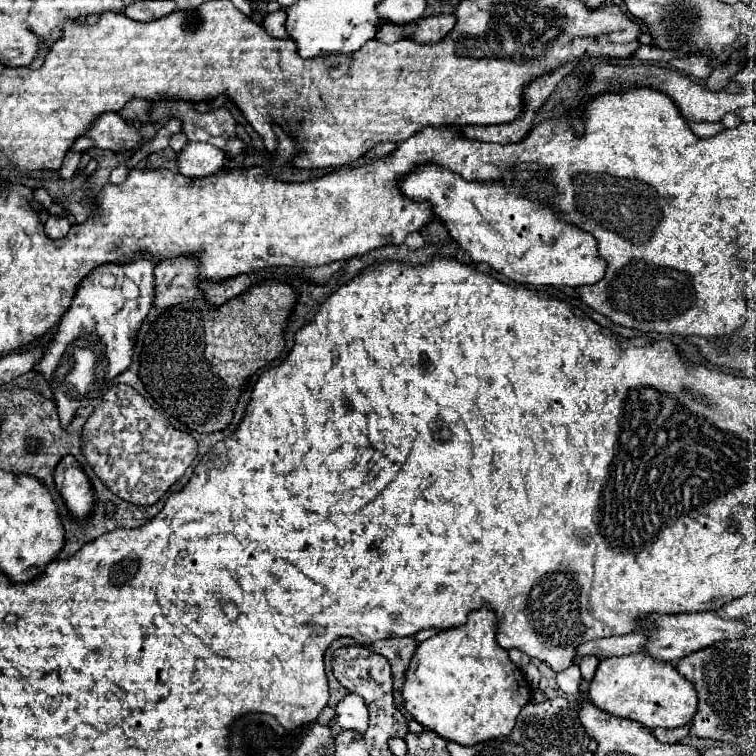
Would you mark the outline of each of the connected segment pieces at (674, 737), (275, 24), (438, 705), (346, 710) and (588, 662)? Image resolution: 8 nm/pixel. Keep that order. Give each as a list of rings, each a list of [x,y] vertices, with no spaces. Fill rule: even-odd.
[[[685,725],[685,727],[677,727],[677,729],[655,729],[655,731],[651,731],[651,733],[653,733],[653,737],[655,737],[659,743],[677,743],[679,739],[687,737],[689,727]]]
[[[275,11],[275,13],[267,13],[265,15],[265,21],[263,21],[263,27],[267,29],[269,35],[273,37],[285,37],[285,29],[281,27],[281,21],[285,21],[285,11]]]
[[[481,607],[467,615],[465,625],[439,631],[419,643],[403,685],[405,709],[417,723],[465,747],[507,737],[513,731],[519,711],[531,699],[531,689],[495,637],[495,613]]]
[[[345,695],[339,705],[335,707],[335,717],[337,717],[337,725],[343,729],[357,729],[357,731],[365,731],[367,729],[367,721],[369,721],[369,713],[365,707],[365,701],[359,695]]]
[[[589,655],[589,657],[579,657],[577,663],[579,663],[579,667],[581,667],[583,679],[585,679],[585,681],[591,681],[593,675],[595,675],[595,669],[597,669],[597,665],[599,665],[599,659],[593,657],[593,655]]]

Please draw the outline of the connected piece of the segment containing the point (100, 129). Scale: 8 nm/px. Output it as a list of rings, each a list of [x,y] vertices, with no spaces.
[[[103,113],[97,117],[87,129],[87,137],[95,143],[95,147],[109,151],[133,151],[141,141],[139,131],[117,113]]]

